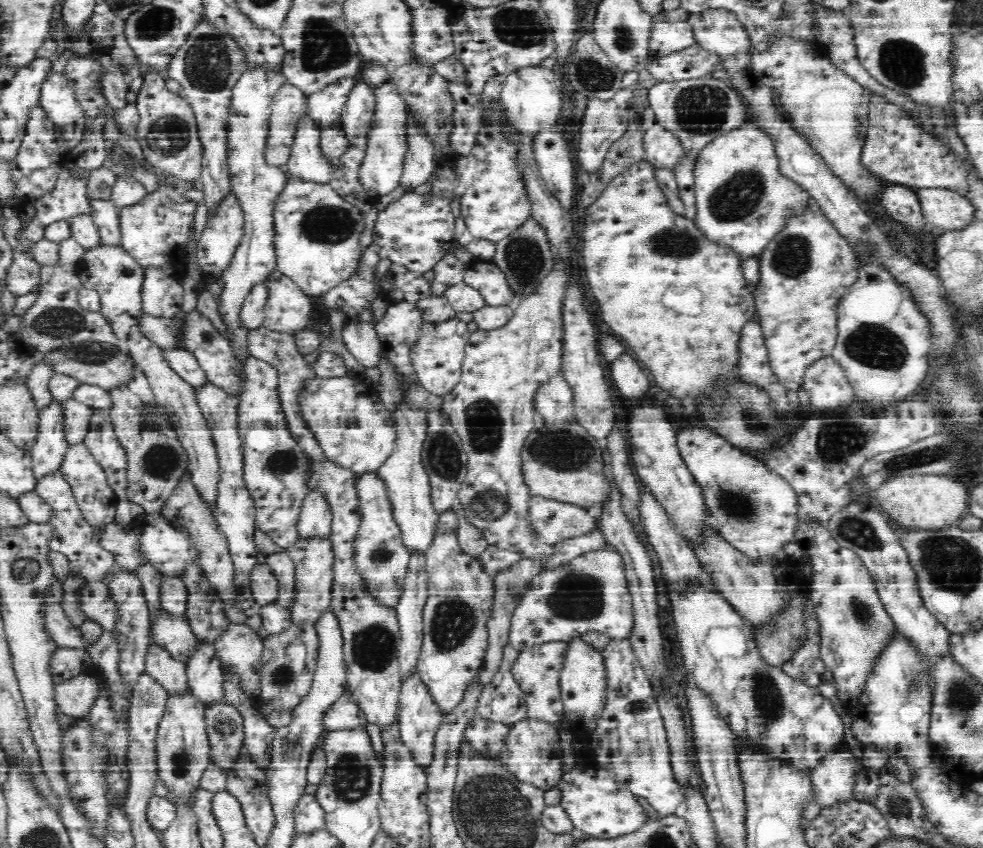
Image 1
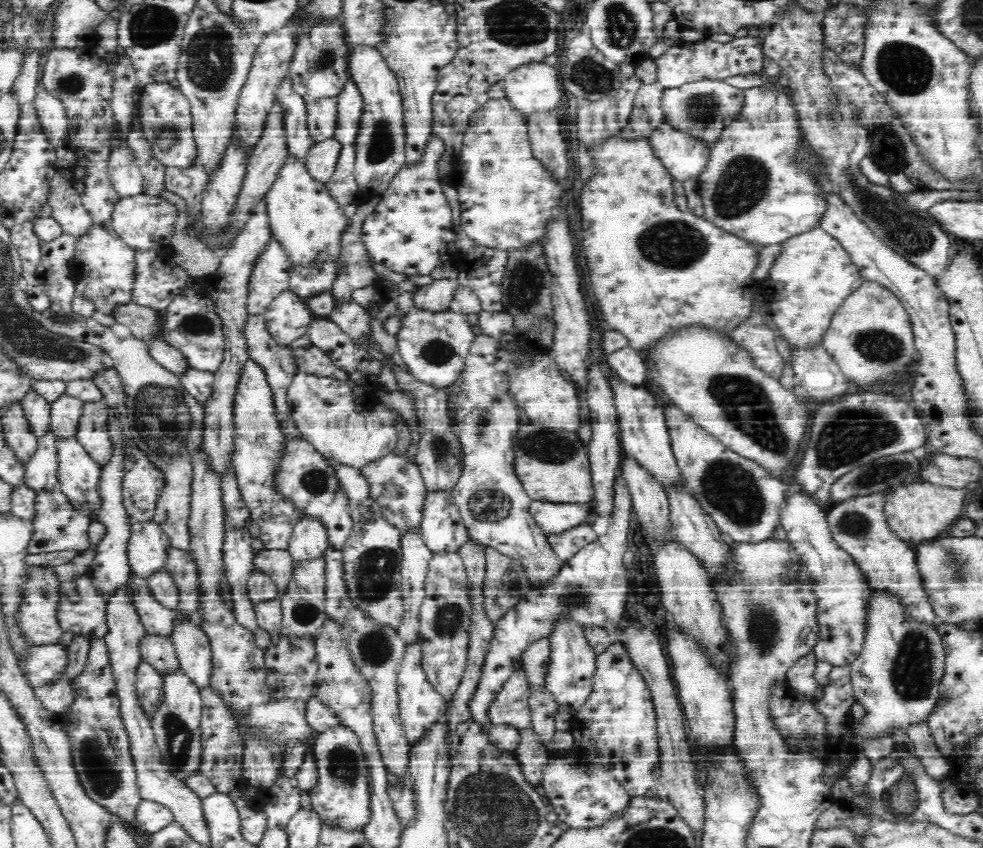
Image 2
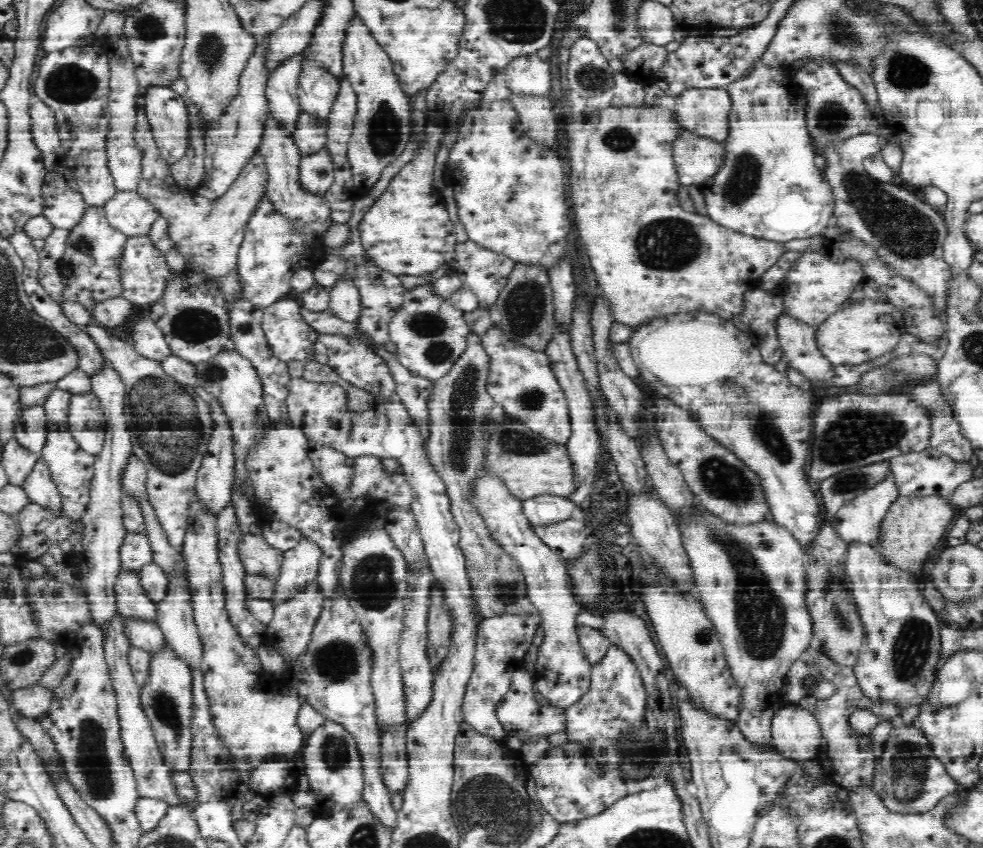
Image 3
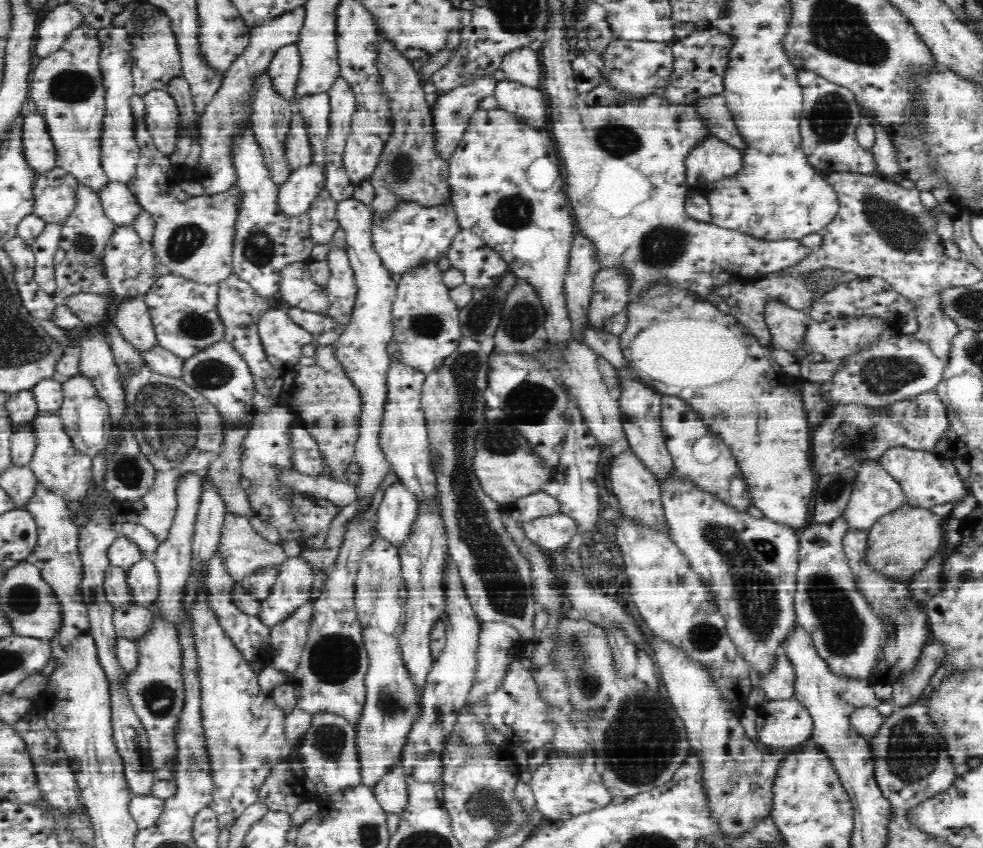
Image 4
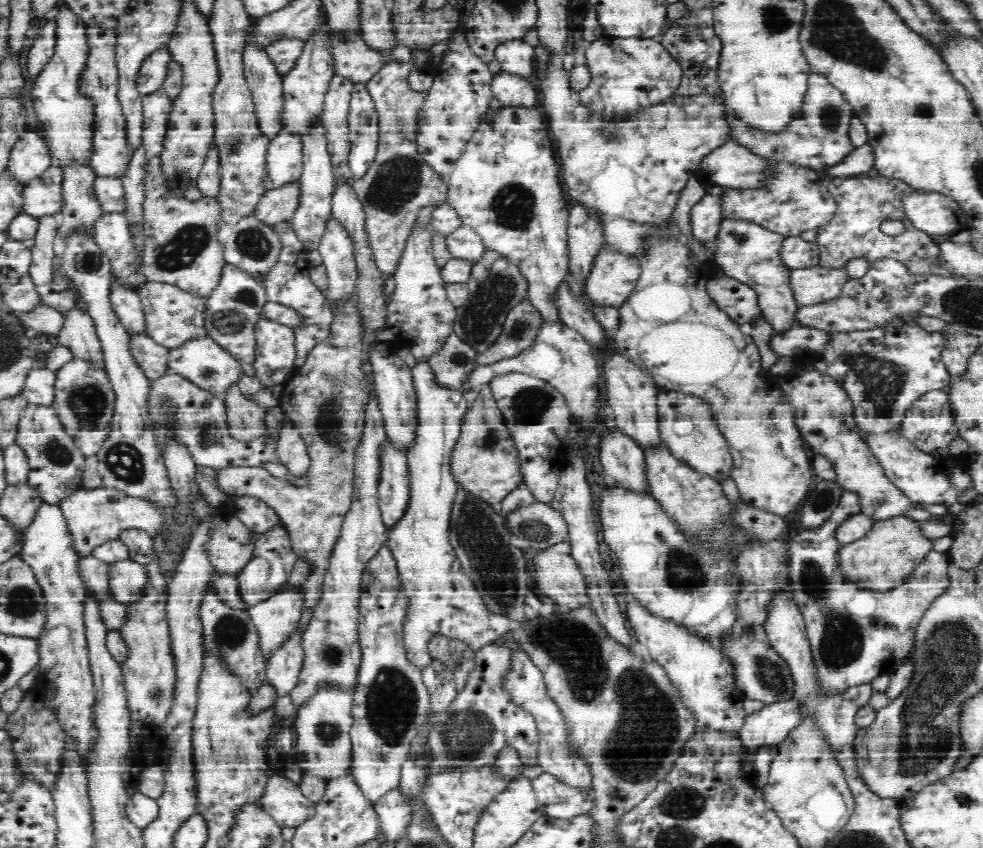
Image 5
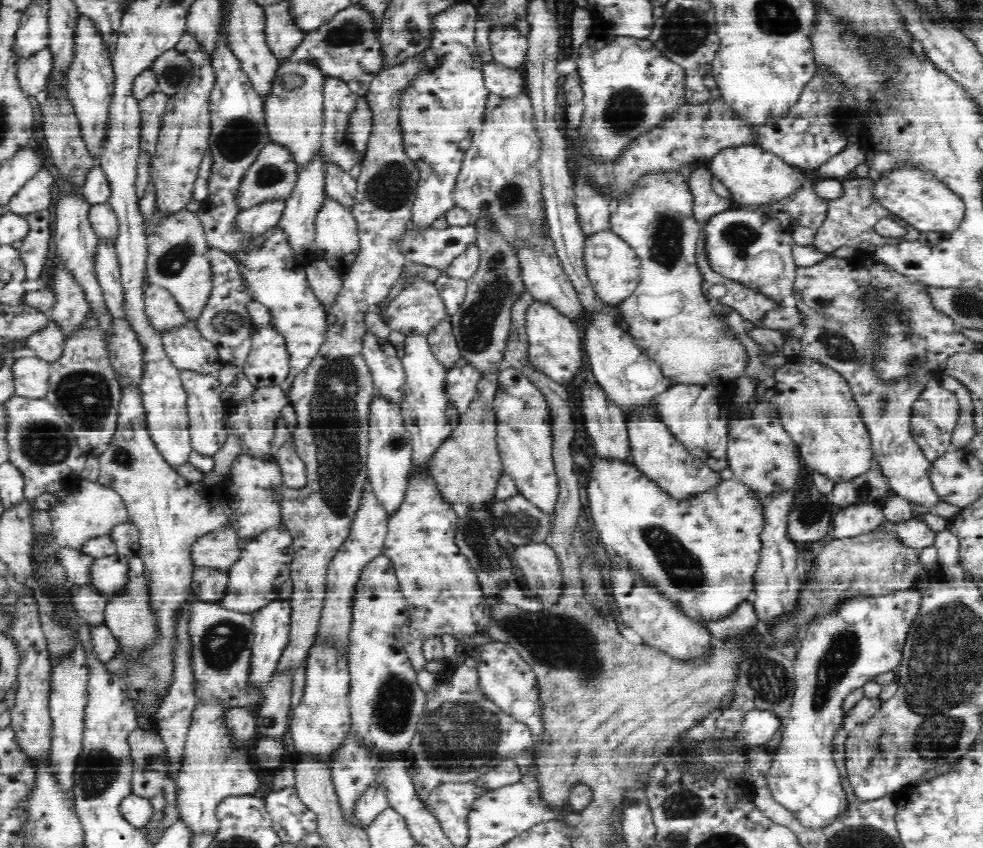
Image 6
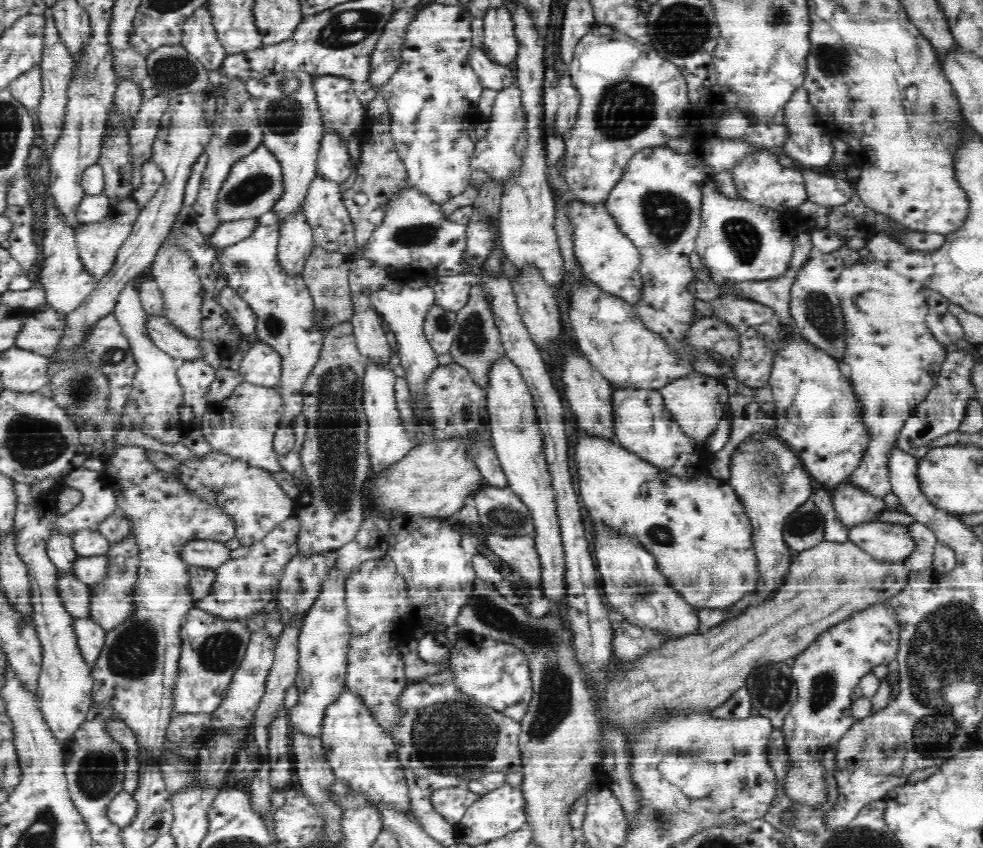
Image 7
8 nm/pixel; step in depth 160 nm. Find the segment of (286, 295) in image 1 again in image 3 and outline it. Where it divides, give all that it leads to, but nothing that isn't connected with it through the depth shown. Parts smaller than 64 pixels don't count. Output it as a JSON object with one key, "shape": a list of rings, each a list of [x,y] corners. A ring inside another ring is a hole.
{"shape":[[[283,297],[263,309],[262,328],[268,339],[269,349],[272,350],[272,355],[287,363],[291,360],[304,362],[315,354],[314,346],[317,342],[318,332],[304,321],[303,309],[298,300]]]}

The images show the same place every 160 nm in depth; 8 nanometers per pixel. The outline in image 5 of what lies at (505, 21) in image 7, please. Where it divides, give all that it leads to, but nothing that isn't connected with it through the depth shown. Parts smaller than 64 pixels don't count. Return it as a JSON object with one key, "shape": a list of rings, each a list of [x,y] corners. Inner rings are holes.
{"shape":[[[526,41],[504,42],[496,48],[495,60],[501,65],[503,72],[526,79],[535,78],[535,47]]]}

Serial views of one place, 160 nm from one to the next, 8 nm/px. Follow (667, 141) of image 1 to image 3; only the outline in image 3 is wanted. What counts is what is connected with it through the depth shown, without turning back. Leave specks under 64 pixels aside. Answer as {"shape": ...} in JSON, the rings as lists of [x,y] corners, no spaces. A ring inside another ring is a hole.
{"shape":[[[688,130],[678,132],[672,142],[672,158],[681,185],[707,183],[723,161],[723,143],[698,137]]]}

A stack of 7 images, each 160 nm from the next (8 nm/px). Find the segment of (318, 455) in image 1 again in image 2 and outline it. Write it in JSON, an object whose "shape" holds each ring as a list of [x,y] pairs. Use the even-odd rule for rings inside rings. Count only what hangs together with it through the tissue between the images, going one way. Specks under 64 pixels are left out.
{"shape":[[[250,315],[248,317],[247,325],[244,326],[244,335],[246,335],[247,338],[250,359],[260,363],[260,366],[263,366],[264,370],[267,371],[267,381],[273,392],[276,414],[285,437],[290,442],[292,442],[292,440],[304,440],[302,431],[296,427],[296,423],[292,418],[292,413],[287,403],[288,388],[290,388],[296,374],[300,373],[298,365],[294,362],[294,350],[289,346],[282,347],[278,340],[272,337],[270,331],[267,329],[263,315],[255,315],[254,317]]]}

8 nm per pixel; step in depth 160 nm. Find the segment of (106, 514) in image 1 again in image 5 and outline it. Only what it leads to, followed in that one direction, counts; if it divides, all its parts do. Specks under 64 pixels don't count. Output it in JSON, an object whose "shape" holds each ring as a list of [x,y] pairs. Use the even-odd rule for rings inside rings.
{"shape":[[[29,403],[19,419],[15,442],[24,447],[28,457],[30,470],[26,481],[39,491],[41,499],[49,503],[59,503],[64,498],[71,497],[76,490],[84,488],[82,472],[87,456],[76,448],[53,407]]]}

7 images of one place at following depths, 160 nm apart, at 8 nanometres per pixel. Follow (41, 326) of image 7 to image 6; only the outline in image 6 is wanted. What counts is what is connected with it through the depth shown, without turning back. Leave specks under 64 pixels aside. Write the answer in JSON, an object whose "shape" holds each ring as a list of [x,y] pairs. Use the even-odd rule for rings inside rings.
{"shape":[[[50,322],[48,327],[31,334],[25,341],[25,347],[34,350],[40,360],[52,363],[62,358],[66,338],[61,334],[59,328]]]}

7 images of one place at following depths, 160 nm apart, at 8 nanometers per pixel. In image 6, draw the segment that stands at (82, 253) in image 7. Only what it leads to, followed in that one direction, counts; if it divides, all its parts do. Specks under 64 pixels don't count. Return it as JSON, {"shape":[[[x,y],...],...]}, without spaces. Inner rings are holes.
{"shape":[[[104,241],[100,242],[99,252],[96,254],[96,278],[100,283],[100,287],[102,287],[104,300],[106,301],[106,306],[108,307],[110,314],[112,314],[115,319],[126,319],[127,314],[124,306],[127,303],[127,295],[124,294],[120,263],[117,259],[117,252],[115,251],[114,242],[112,242],[112,244]]]}

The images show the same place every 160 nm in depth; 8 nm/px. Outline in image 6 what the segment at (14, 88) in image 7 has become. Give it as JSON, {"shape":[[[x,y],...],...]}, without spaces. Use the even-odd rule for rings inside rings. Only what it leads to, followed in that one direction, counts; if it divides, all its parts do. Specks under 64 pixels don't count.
{"shape":[[[48,46],[30,58],[18,61],[18,79],[26,95],[36,97],[45,90],[52,72],[53,56]]]}

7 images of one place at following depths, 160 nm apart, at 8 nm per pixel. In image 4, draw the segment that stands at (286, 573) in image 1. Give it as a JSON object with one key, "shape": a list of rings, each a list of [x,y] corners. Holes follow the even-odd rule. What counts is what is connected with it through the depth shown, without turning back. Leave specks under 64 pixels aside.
{"shape":[[[232,513],[226,514],[226,522],[224,522],[221,532],[218,549],[223,552],[224,561],[230,575],[240,584],[250,574],[278,567],[288,558],[284,550],[279,546],[279,543],[273,544],[272,542],[268,542],[266,538],[262,538],[254,530],[252,525],[250,525],[248,516]]]}

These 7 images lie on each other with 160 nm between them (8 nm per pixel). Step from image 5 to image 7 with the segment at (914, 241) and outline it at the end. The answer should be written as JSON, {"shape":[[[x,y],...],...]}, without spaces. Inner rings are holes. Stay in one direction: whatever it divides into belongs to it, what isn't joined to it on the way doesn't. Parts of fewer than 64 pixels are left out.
{"shape":[[[854,192],[849,202],[829,208],[824,229],[844,239],[862,238],[868,242],[876,234],[883,234],[896,241],[894,226],[899,227],[899,222],[869,208]]]}

